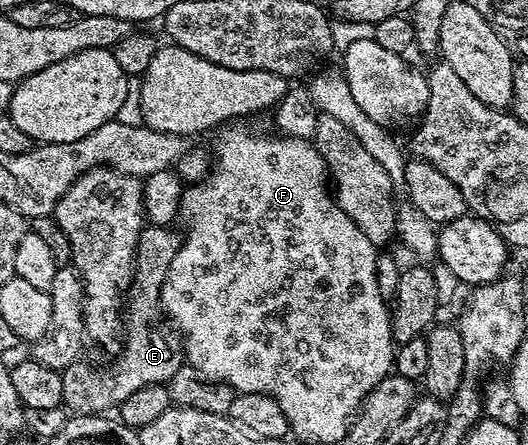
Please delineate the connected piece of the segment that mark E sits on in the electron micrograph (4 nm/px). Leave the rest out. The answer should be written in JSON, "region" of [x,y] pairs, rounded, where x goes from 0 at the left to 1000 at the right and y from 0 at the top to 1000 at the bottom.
{"region":[[[275,503],[265,519],[265,537],[258,546],[258,573],[254,575],[254,622],[246,631],[242,665],[235,676],[235,755],[229,760],[227,778],[231,787],[223,793],[223,804],[210,816],[208,829],[176,829],[170,820],[142,816],[119,829],[117,858],[121,861],[119,903],[138,926],[148,933],[193,933],[203,924],[222,921],[223,912],[242,897],[242,888],[252,888],[265,879],[265,870],[275,865],[313,865],[341,834],[348,816],[348,787],[345,760],[335,739],[313,719],[303,701],[303,670],[307,665],[307,638],[314,634],[318,600],[326,600],[326,582],[333,578],[333,564],[341,548],[339,526],[330,526],[331,517],[318,506]]]}

